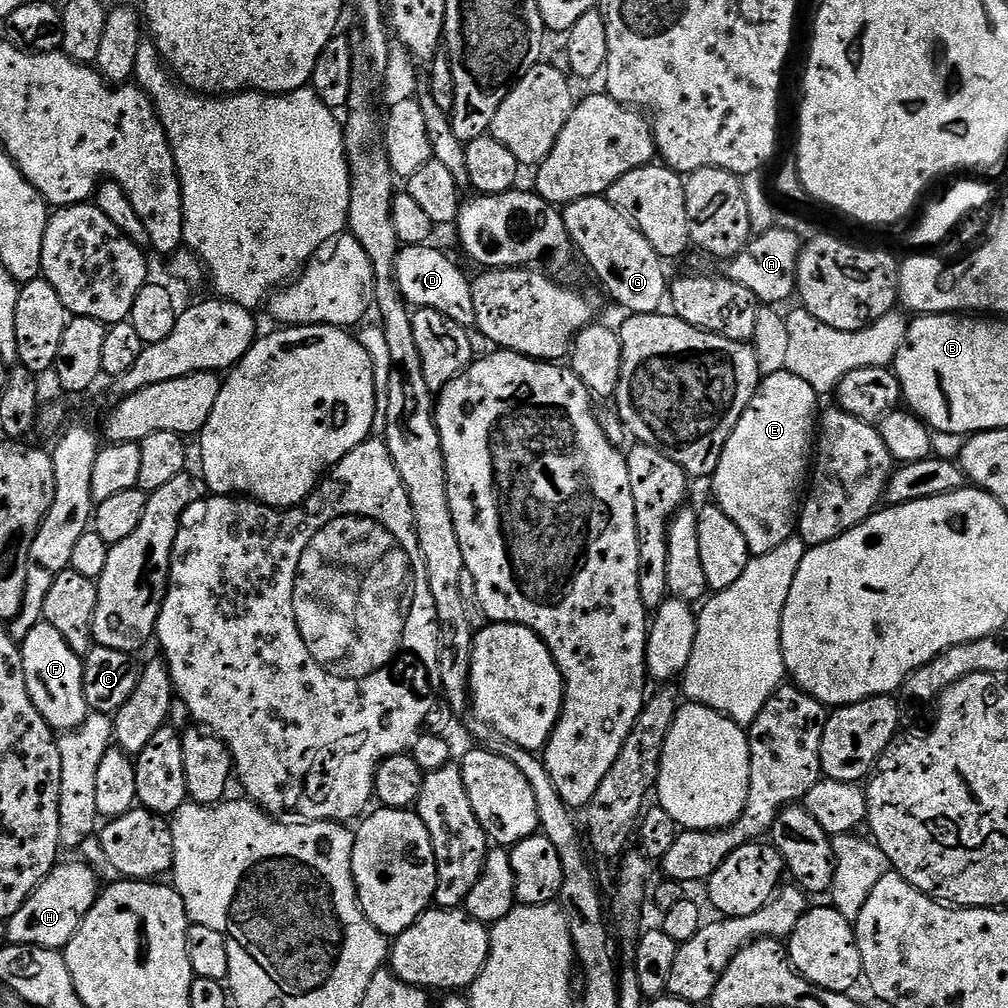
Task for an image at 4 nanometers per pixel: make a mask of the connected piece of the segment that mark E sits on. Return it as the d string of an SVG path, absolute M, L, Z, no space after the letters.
M783 371L763 377L750 406L746 406L742 418L738 418L738 426L734 426L734 434L730 434L722 450L716 473L710 477L716 507L724 511L726 518L730 518L738 530L742 530L752 556L778 550L778 546L782 546L782 542L786 542L797 531L798 509L810 476L810 461L814 456L820 402L821 397L813 386L795 374Z

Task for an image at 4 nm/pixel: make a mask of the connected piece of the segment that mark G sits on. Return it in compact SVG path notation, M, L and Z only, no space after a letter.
M591 196L575 200L563 205L562 211L566 230L572 237L575 251L579 255L581 252L588 259L589 266L596 271L596 276L604 283L605 290L622 307L629 308L627 310L629 313L638 316L645 316L651 312L659 313L663 309L660 308L663 304L665 307L666 297L670 292L670 276L664 273L666 261L663 256L658 254L658 250L654 250L654 246L650 246L650 242L646 242L646 238L632 225L631 220L626 219L618 210L614 210L614 206L610 206L610 202L604 196Z

